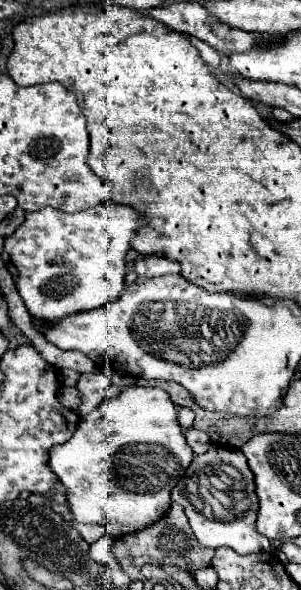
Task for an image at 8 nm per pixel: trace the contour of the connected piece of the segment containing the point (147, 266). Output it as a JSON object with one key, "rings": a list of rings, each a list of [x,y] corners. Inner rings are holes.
{"rings":[[[144,256],[134,260],[134,270],[138,276],[144,278],[154,278],[154,276],[164,276],[164,274],[178,274],[180,268],[172,260],[158,258],[158,256]]]}

